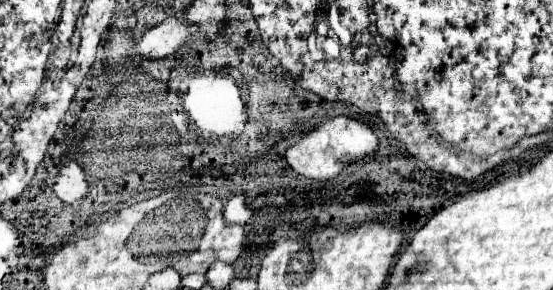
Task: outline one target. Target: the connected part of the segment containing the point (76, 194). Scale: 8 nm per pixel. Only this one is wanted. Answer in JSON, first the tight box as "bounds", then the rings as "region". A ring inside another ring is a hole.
{"bounds":[52,161,88,203],"region":[[[66,161],[60,167],[52,189],[64,203],[74,203],[88,193],[88,183],[76,161]]]}

